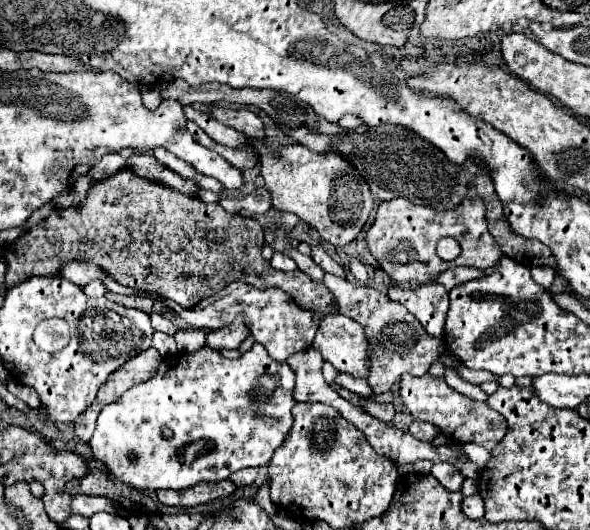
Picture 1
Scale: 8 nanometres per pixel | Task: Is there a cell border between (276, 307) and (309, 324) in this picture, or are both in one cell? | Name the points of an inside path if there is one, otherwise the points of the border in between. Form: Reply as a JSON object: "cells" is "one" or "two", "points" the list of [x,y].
{"cells":"one","points":[[293,314]]}

